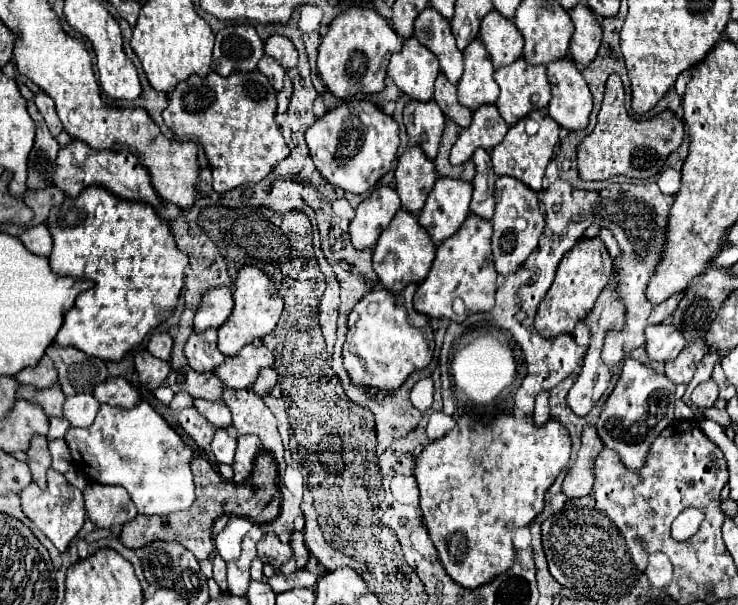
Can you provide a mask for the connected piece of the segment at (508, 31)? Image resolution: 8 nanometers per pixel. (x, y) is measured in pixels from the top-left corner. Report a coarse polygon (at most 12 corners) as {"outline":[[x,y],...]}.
{"outline":[[491,10],[479,40],[495,68],[521,58],[523,36]]}

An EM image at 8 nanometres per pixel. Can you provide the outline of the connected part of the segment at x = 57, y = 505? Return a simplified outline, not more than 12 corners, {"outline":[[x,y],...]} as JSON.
{"outline":[[47,470],[21,492],[27,518],[65,552],[85,522],[83,494]]}

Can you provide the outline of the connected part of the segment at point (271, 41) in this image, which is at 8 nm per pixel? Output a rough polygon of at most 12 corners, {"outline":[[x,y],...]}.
{"outline":[[279,34],[265,40],[265,54],[285,70],[297,66],[297,50]]}

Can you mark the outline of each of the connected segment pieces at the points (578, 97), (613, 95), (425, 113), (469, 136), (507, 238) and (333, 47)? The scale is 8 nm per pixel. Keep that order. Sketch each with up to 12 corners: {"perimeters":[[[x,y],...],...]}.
{"perimeters":[[[569,58],[547,64],[547,114],[567,130],[589,124],[591,92]],[[619,74],[577,146],[583,180],[647,180],[683,142],[665,110],[635,120]],[[411,100],[403,110],[409,138],[435,160],[445,128],[433,100]],[[495,106],[473,112],[461,130],[451,164],[471,160],[477,148],[493,150],[509,126]],[[495,180],[491,246],[503,276],[523,266],[545,228],[537,194]],[[353,6],[321,38],[317,70],[339,100],[377,94],[403,40]]]}

